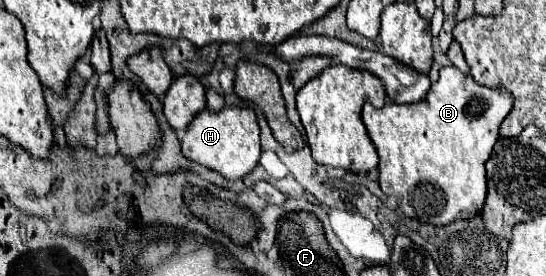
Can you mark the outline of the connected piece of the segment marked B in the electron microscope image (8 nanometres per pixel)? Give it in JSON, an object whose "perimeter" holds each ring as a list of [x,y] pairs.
{"perimeter":[[[445,66],[439,72],[439,80],[429,88],[427,96],[413,104],[385,104],[383,108],[363,106],[363,124],[379,154],[379,184],[385,196],[395,196],[399,210],[427,224],[449,224],[453,220],[473,218],[481,212],[487,182],[485,162],[497,142],[497,130],[501,120],[511,110],[511,98],[505,90],[493,90],[479,86],[471,76],[461,74],[455,66]]]}

